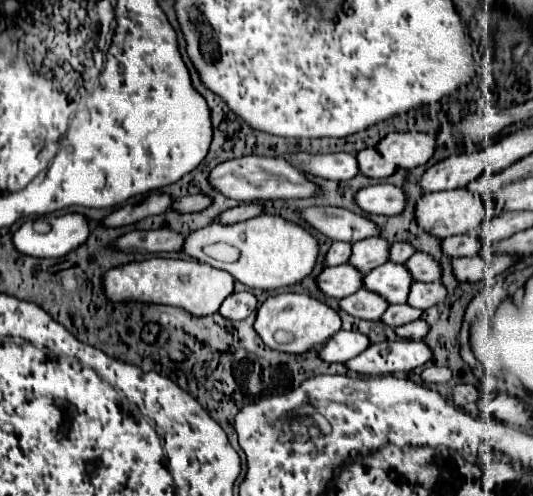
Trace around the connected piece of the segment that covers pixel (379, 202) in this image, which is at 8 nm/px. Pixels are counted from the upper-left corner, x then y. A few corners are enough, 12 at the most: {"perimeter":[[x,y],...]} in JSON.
{"perimeter":[[395,185],[365,187],[355,195],[363,211],[399,215],[405,191]]}

